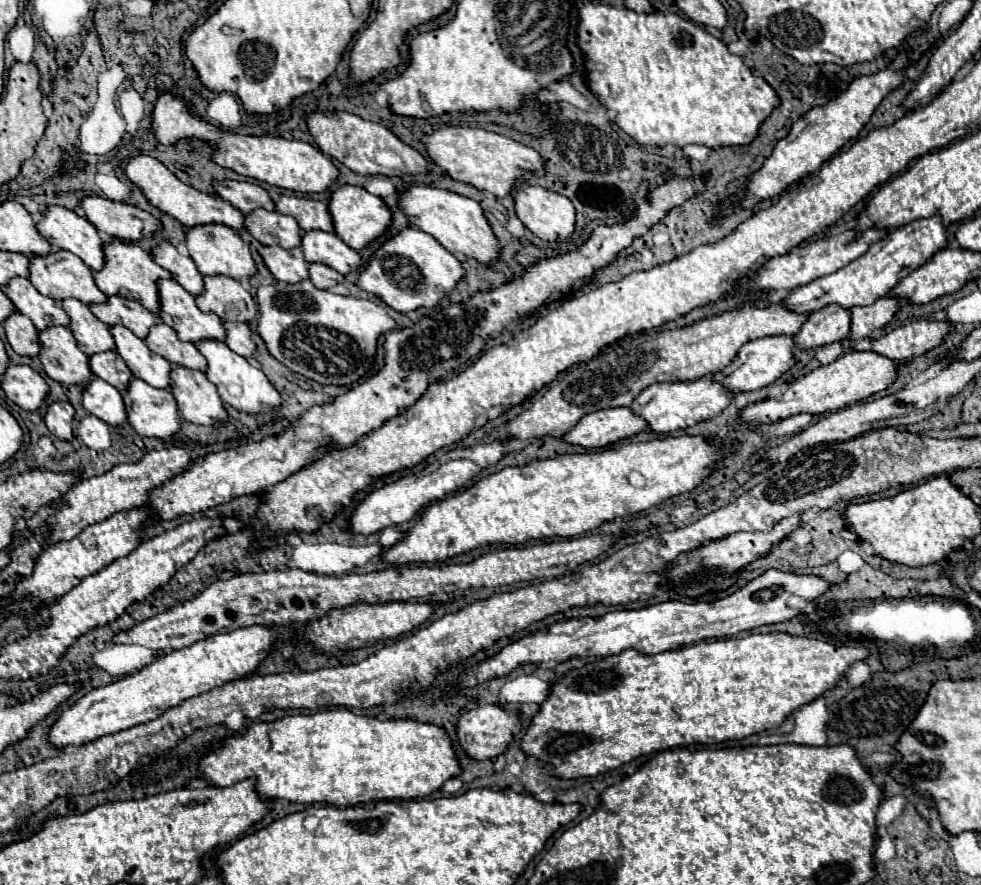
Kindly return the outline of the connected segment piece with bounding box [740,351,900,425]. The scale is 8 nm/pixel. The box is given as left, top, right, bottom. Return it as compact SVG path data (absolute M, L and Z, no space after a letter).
M848 351L840 355L834 363L822 365L808 375L796 379L788 391L780 397L770 397L766 401L754 403L746 407L740 417L742 421L750 425L760 425L760 423L774 423L798 413L812 413L812 415L822 415L822 413L834 413L846 405L854 405L856 401L868 399L870 395L876 395L884 389L888 389L898 375L898 363L874 353L874 351Z

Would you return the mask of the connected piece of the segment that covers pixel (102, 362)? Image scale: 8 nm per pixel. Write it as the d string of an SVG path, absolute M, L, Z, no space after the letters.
M114 351L90 355L90 369L94 375L114 385L118 391L126 391L132 381L132 371L124 363L124 359Z

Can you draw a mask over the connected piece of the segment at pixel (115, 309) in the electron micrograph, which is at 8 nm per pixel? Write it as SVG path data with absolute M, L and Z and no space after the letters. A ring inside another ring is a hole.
M108 297L104 305L90 305L90 311L106 325L124 325L136 337L146 339L150 327L156 323L154 315L144 309L138 301L122 299L122 297Z

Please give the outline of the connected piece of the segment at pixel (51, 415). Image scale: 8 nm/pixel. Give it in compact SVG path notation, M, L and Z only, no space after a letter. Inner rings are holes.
M58 401L52 403L48 407L48 413L44 417L44 423L48 427L48 431L64 441L72 441L74 439L74 431L72 431L72 421L74 421L74 407L70 403Z

